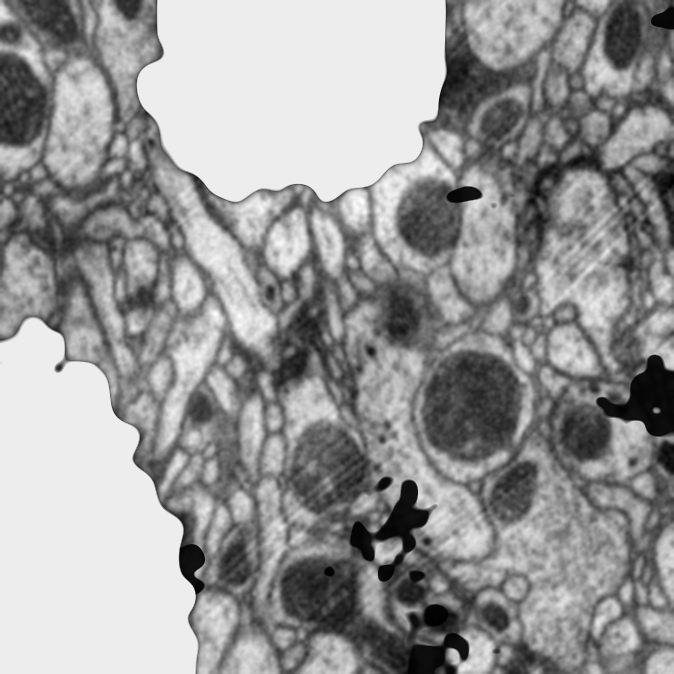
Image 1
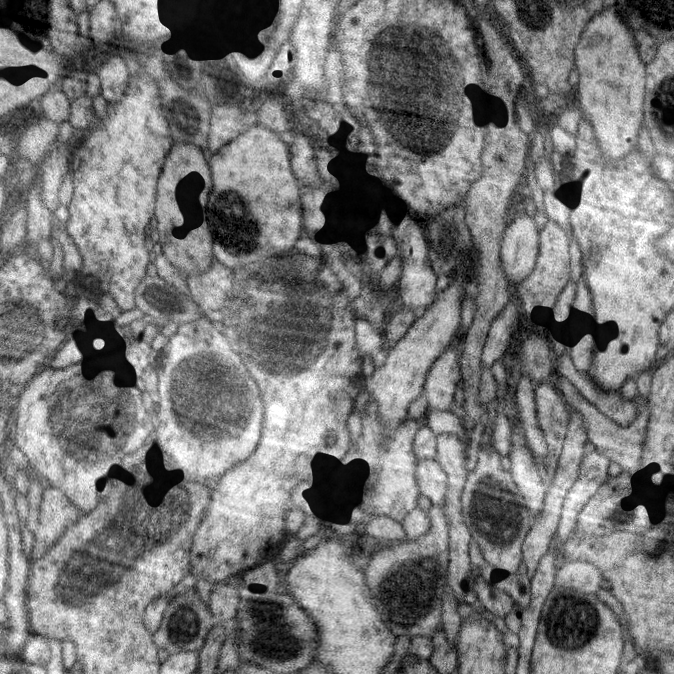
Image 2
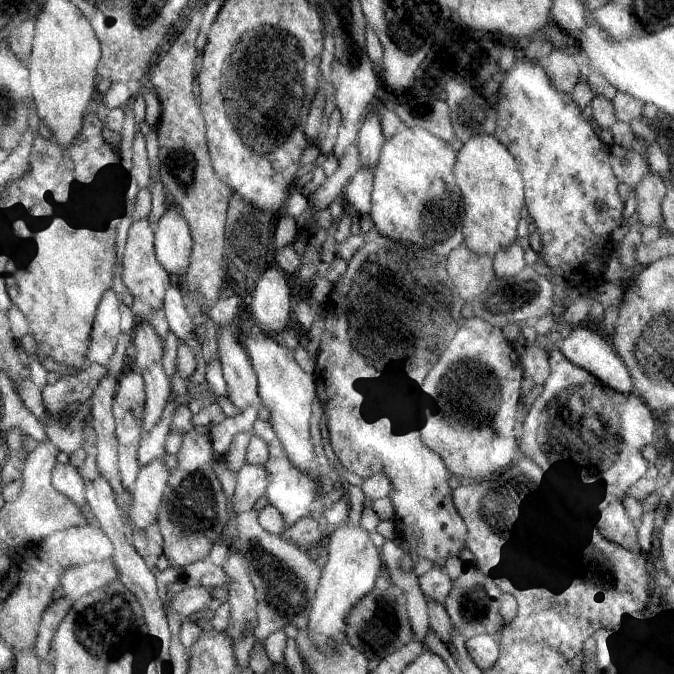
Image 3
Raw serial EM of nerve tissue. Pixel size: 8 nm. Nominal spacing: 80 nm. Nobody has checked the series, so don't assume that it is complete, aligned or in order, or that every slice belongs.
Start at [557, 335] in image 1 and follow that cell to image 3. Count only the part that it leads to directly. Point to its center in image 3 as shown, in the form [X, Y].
[583, 348]

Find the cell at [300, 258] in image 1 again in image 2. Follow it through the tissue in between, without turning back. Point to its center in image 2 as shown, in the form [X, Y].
[419, 280]

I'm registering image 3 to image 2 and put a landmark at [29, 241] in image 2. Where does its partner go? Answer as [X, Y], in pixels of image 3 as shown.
[661, 243]

